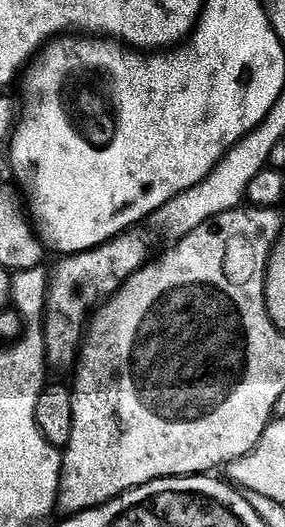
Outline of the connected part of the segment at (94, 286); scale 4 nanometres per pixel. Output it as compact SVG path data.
M129 230L121 232L113 240L107 240L105 244L99 244L97 248L68 254L57 259L60 261L57 262L56 269L51 269L48 277L48 296L44 307L44 363L51 371L53 368L56 372L71 373L75 369L76 361L80 358L80 346L84 342L84 334L88 331L88 325L94 313L112 296L115 296L116 291L139 268L149 263L153 255L151 252L152 244L140 233L140 230Z

